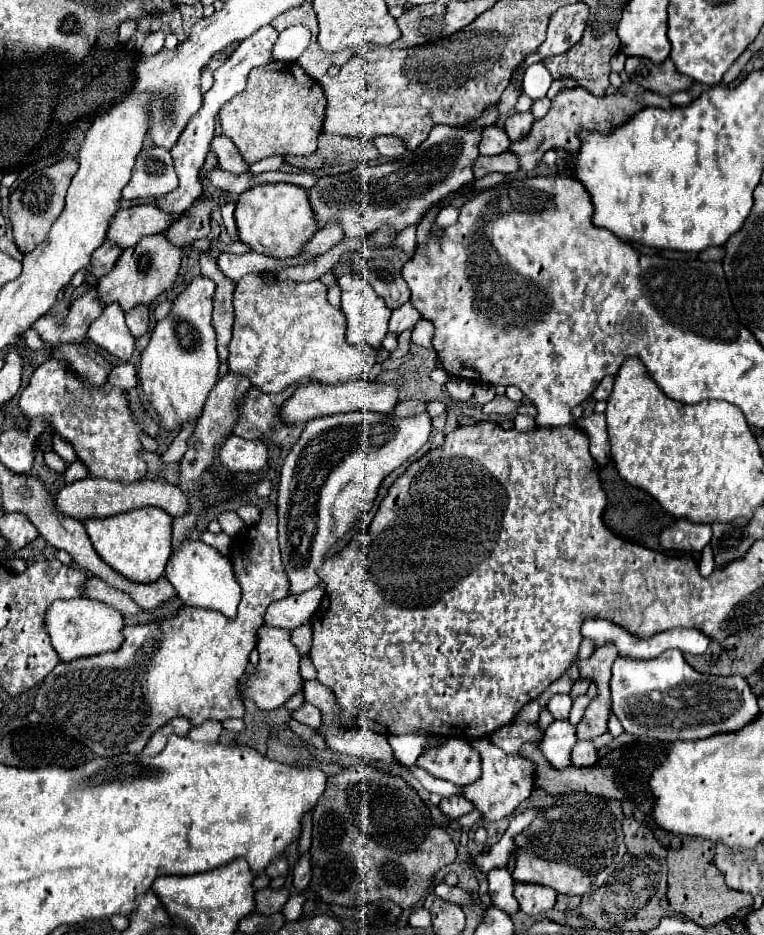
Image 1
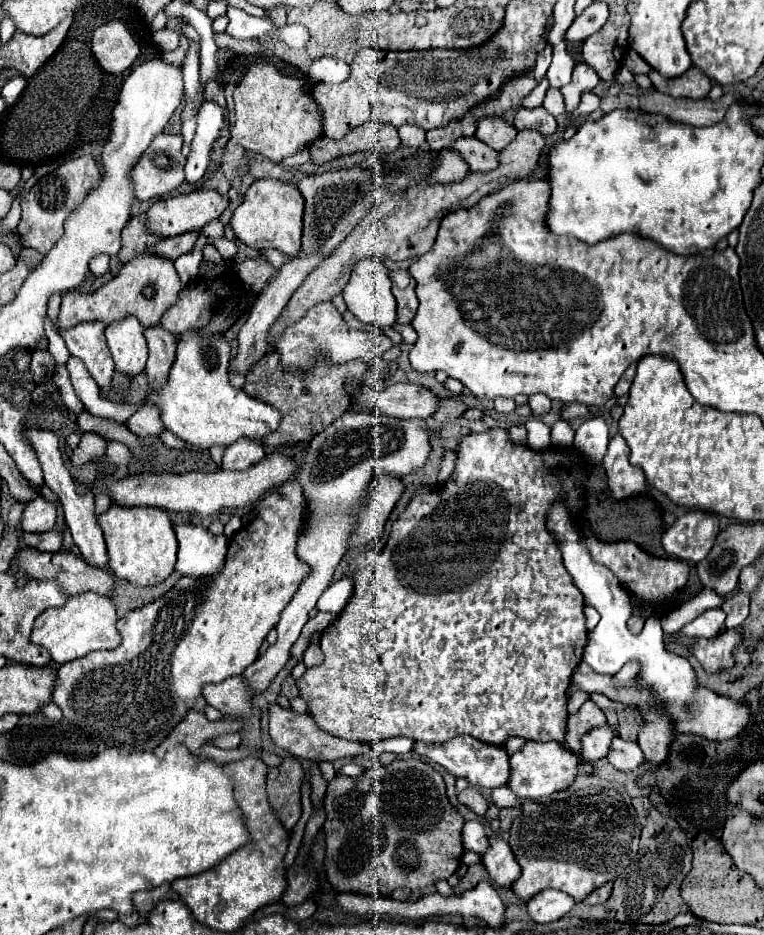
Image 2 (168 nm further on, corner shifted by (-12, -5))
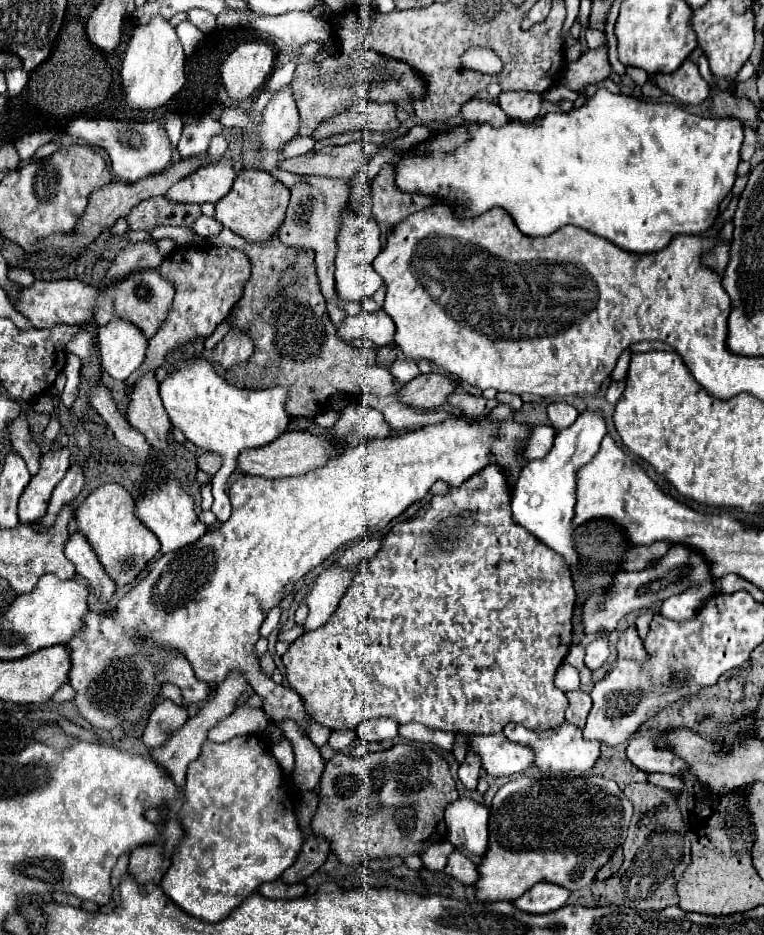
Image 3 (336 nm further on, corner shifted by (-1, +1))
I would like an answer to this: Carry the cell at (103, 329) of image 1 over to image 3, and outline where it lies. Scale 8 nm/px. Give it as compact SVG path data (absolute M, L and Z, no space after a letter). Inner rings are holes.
M114 318L106 326L98 326L98 348L100 348L100 358L102 358L102 368L116 380L126 380L146 358L146 348L148 340L138 330L132 322L126 318Z

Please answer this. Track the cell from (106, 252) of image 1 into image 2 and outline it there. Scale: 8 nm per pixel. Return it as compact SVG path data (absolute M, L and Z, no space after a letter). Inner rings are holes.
M137 214L123 228L123 234L121 234L123 246L119 250L119 258L123 264L141 256L149 246L153 246L161 240L161 236L153 236L151 232L145 232L143 220L145 220L145 214Z

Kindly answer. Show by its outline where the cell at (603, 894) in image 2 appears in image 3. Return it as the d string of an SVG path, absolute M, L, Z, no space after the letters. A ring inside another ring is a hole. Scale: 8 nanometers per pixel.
M618 850L618 852L610 858L610 862L596 874L596 880L604 880L606 876L612 876L620 866L622 866L622 850Z

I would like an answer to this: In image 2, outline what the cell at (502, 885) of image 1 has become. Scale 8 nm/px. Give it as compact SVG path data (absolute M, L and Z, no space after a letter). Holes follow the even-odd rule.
M491 836L489 838L489 848L481 856L481 862L483 862L485 870L489 872L489 876L499 886L505 886L505 888L509 888L521 874L519 864L517 864L509 844L499 836Z

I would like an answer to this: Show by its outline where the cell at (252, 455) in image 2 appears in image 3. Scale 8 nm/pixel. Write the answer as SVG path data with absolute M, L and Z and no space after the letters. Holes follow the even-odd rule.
M206 452L206 454L198 456L198 466L200 466L206 474L214 476L214 474L222 468L222 456L216 454L216 452Z

